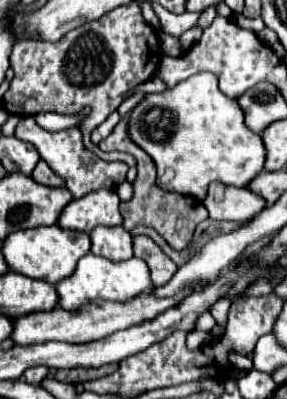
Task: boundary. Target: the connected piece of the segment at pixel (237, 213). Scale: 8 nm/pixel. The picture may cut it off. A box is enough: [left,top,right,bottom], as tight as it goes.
[202,182,266,224]

